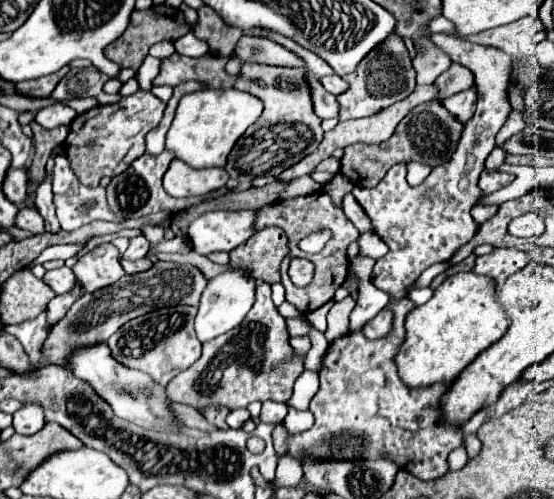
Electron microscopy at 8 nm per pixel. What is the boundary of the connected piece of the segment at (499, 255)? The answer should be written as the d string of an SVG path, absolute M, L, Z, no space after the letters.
M494 248L494 252L476 258L476 266L472 268L472 272L480 276L488 276L498 284L498 282L506 282L508 276L522 270L528 262L530 262L530 254L526 252L520 252L516 248L510 250Z

